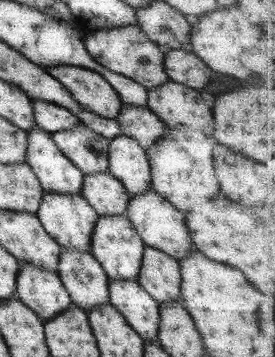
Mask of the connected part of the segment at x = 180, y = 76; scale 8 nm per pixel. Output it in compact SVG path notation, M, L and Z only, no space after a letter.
M166 49L164 55L164 73L169 81L201 92L206 91L210 69L201 59L185 49Z

